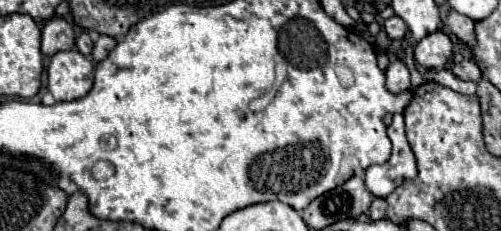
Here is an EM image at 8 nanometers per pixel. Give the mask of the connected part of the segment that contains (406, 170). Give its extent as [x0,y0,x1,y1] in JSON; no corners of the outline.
[366,114,416,198]

